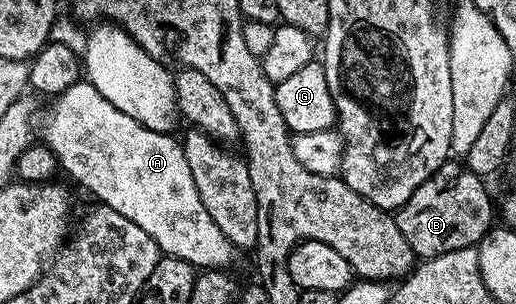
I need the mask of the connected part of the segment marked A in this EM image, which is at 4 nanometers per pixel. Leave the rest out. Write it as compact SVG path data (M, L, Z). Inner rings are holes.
M84 79L66 88L55 101L43 123L41 120L40 137L43 144L57 155L64 173L66 171L78 184L88 189L96 197L95 200L119 211L120 215L132 219L138 227L143 228L152 236L161 254L184 259L194 268L204 271L229 266L236 250L204 207L182 144L174 139L173 134L152 131L125 115Z

